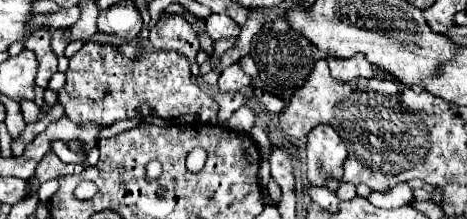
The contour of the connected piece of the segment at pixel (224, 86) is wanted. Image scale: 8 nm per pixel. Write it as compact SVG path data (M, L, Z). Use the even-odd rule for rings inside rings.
M233 64L229 68L225 68L219 76L219 90L221 92L235 92L235 90L243 90L251 84L251 78L241 70L241 64Z

